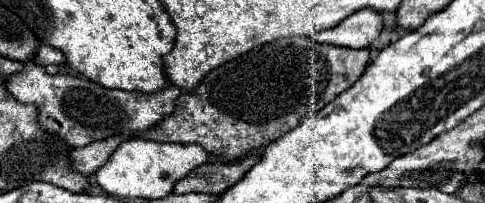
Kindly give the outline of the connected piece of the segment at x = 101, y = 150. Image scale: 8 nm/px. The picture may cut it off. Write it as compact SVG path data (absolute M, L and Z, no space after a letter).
M310 37L278 39L272 45L254 49L230 63L210 71L194 93L182 93L176 99L176 111L154 127L138 135L114 135L102 143L90 143L70 151L72 169L92 175L108 155L126 139L142 137L158 143L194 143L208 155L236 161L248 153L276 141L280 135L298 127L298 123L320 111L342 91L352 87L368 65L368 49L346 49L320 45Z

